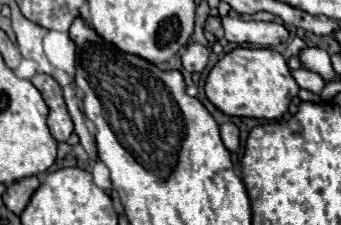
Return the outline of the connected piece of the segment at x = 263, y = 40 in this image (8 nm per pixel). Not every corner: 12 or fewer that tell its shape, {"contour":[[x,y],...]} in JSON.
{"contour":[[225,16],[225,39],[275,47],[289,31],[279,23]]}

